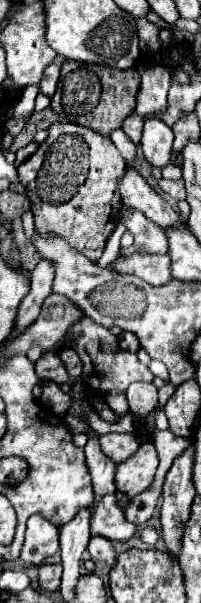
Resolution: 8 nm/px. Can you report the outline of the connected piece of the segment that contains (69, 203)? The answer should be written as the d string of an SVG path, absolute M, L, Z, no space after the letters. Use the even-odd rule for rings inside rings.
M53 122L47 132L49 136L45 138L45 142L37 146L37 150L29 156L29 160L23 162L23 166L17 168L19 180L25 186L25 192L33 204L31 210L35 216L35 228L39 234L53 234L63 238L77 252L97 262L103 254L103 246L109 238L109 232L113 232L115 226L121 222L123 204L119 194L119 182L125 174L125 162L109 136L97 134L81 124Z

